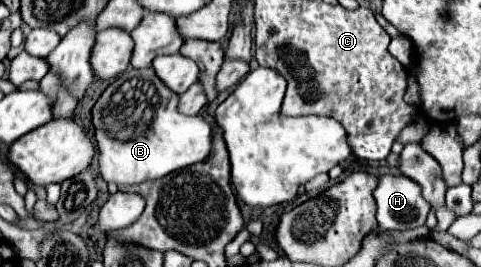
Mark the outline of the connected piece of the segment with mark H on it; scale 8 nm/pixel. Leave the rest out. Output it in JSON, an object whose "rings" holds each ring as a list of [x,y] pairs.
{"rings":[[[383,175],[379,179],[379,185],[375,189],[375,201],[377,201],[377,223],[383,231],[405,231],[423,227],[427,213],[431,209],[429,201],[421,195],[421,187],[411,181],[405,175]]]}

